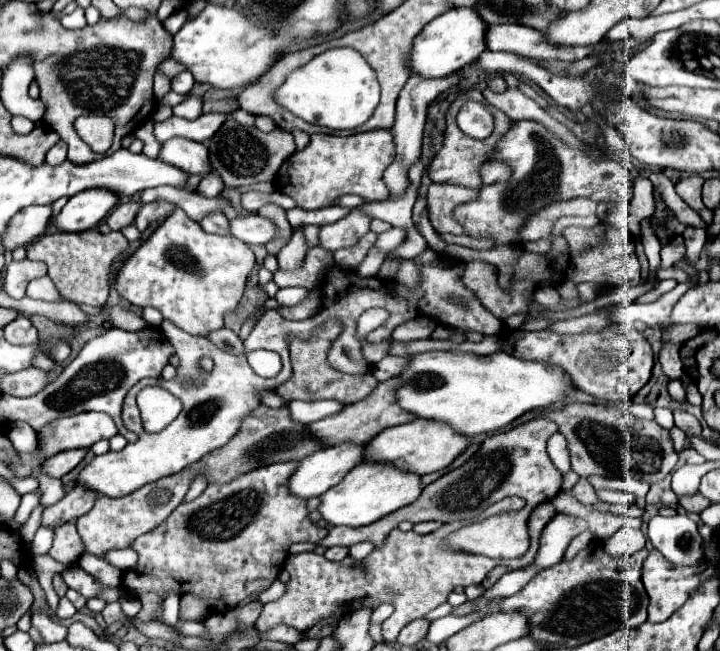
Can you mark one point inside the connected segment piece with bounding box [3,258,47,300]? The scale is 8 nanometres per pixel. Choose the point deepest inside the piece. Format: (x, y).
(19, 273)

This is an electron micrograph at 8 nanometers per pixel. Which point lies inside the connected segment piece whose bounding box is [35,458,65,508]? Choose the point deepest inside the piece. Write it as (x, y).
(52, 490)

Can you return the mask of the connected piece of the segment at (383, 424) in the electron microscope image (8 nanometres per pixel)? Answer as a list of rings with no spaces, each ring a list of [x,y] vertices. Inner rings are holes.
[[[399,376],[381,382],[365,400],[355,402],[351,406],[345,406],[339,414],[333,414],[329,418],[323,418],[319,422],[309,424],[311,434],[317,436],[317,438],[321,438],[323,442],[327,442],[329,446],[335,446],[337,442],[357,442],[357,444],[365,444],[371,438],[375,438],[379,432],[383,432],[385,428],[413,422],[417,416],[411,414],[411,412],[407,412],[407,410],[403,410],[397,404],[397,388],[399,386],[401,386],[401,378]]]

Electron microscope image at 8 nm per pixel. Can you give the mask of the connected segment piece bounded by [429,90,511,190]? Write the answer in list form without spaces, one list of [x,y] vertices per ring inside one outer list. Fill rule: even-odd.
[[[469,90],[465,94],[461,94],[449,108],[447,112],[447,128],[445,128],[445,138],[443,138],[443,148],[437,152],[437,156],[433,158],[431,162],[431,168],[429,168],[429,178],[433,182],[447,182],[447,184],[461,184],[461,186],[469,186],[469,188],[481,188],[483,182],[481,182],[481,176],[479,176],[479,166],[485,162],[485,154],[489,154],[489,150],[493,148],[493,144],[497,144],[497,140],[501,140],[501,136],[505,134],[505,130],[509,130],[511,122],[509,118],[505,118],[505,114],[501,114],[501,110],[493,110],[493,106],[489,106],[489,112],[493,114],[495,118],[495,130],[489,138],[485,140],[475,140],[467,134],[463,134],[459,130],[459,126],[455,124],[455,116],[459,112],[459,108],[469,102],[469,100],[477,100],[483,104],[483,94],[479,90]]]

